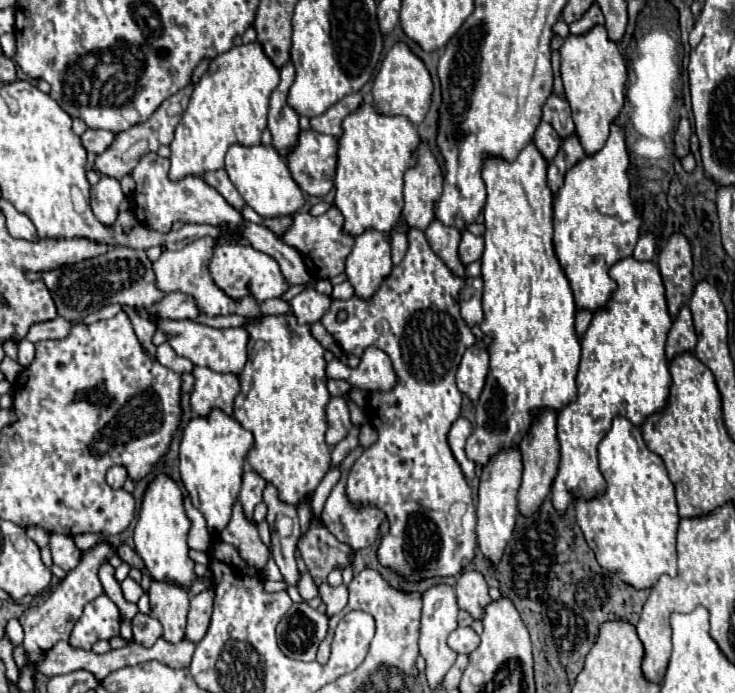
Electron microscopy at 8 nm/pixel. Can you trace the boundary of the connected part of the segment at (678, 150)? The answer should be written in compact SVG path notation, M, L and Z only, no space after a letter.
M681 119L675 133L675 155L683 159L689 153L689 137L691 137L691 125L689 119Z

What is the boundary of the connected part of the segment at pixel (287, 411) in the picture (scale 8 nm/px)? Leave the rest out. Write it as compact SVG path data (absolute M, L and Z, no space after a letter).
M293 313L283 315L283 331L279 333L279 337L263 339L263 345L265 347L251 351L247 365L239 375L241 393L235 399L233 417L255 437L255 445L247 453L247 461L253 471L257 471L267 483L277 487L279 499L283 503L299 507L303 501L313 497L317 485L331 467L331 449L325 443L325 431L329 427L325 409L331 399L331 395L327 395L327 363L323 359L325 349L311 335L309 327L297 323Z

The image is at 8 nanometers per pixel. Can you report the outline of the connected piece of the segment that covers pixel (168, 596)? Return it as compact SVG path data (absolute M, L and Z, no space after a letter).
M151 581L151 615L163 625L163 639L181 643L185 639L185 619L189 611L189 593L175 583Z

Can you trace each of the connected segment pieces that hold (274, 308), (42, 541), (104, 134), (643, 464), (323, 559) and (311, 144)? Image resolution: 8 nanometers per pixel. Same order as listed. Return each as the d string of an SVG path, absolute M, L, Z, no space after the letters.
M280 298L268 299L260 304L260 312L262 315L286 314L290 312L290 306Z
M28 526L25 532L27 537L33 539L40 549L49 542L50 534L40 527Z
M87 129L81 135L81 145L85 147L85 151L103 153L111 145L111 139L115 139L115 135L111 131L103 131L103 129L93 131L93 129Z
M615 417L611 431L599 443L599 469L607 481L607 491L591 501L575 503L575 517L589 547L595 551L599 565L613 571L621 581L635 589L651 589L659 575L677 575L677 551L675 537L679 527L679 511L675 501L675 487L667 477L665 463L659 455L647 449L641 429L631 425L625 417Z
M315 517L309 523L307 533L303 533L297 541L297 549L301 559L307 565L309 575L317 585L327 581L327 575L333 569L343 569L353 565L353 549L341 543L325 525L321 525Z
M301 131L297 147L287 159L295 183L307 195L325 197L335 181L337 139L317 131Z

